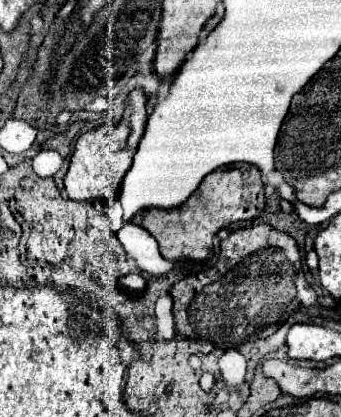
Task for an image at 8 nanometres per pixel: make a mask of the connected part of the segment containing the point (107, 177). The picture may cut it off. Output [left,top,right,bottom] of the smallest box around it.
[64,89,146,203]

